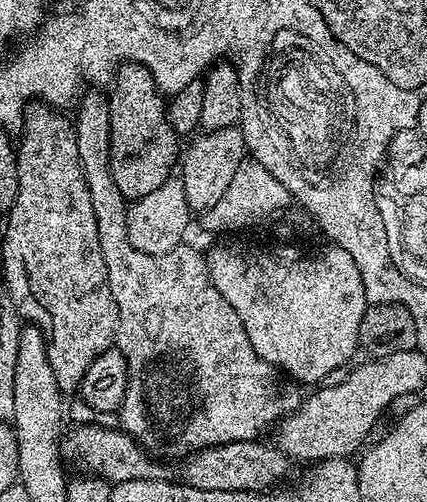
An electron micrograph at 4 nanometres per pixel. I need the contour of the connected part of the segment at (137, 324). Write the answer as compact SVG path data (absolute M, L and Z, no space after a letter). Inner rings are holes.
M88 88L81 93L78 105L75 107L76 118L76 139L78 140L78 156L80 157L80 167L86 176L86 184L90 188L90 205L94 207L94 216L98 224L98 244L102 248L102 260L106 260L106 276L110 284L110 292L114 296L114 304L118 308L118 324L116 326L115 345L124 353L124 359L128 365L128 388L126 396L122 400L118 411L119 429L124 430L131 438L135 438L149 454L161 456L165 454L168 458L187 459L196 453L197 450L205 450L211 446L225 446L231 442L251 442L264 436L268 426L275 427L289 414L299 409L302 403L300 396L301 387L293 379L289 378L284 371L272 366L258 352L254 352L254 344L250 344L250 336L246 336L246 328L242 328L242 320L238 320L238 312L226 304L226 296L214 288L210 280L208 271L208 260L203 253L200 254L189 244L181 244L174 247L168 254L147 254L138 252L134 244L130 244L130 236L126 232L126 216L130 205L129 199L118 192L118 184L114 184L114 176L110 172L110 112L108 111L108 100L103 93L99 94L99 89Z

